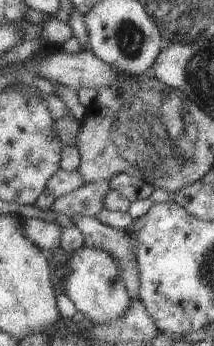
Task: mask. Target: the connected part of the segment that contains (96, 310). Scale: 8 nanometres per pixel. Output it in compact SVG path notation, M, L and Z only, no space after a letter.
M85 245L71 253L67 268L69 268L69 276L63 278L63 293L73 302L77 311L85 315L87 322L97 326L107 324L111 320L121 318L131 306L127 288L119 278L119 266L109 252Z

